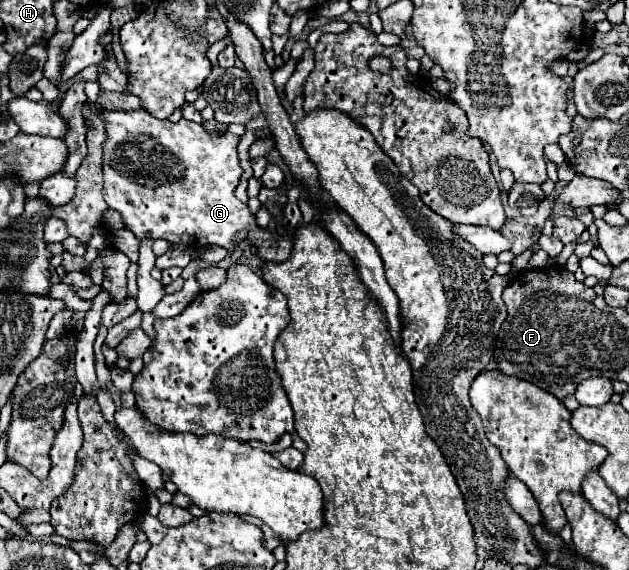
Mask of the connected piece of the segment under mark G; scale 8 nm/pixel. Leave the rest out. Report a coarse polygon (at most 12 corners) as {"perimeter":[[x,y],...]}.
{"perimeter":[[107,111],[103,197],[139,239],[221,245],[287,235],[233,189],[239,137]]}

